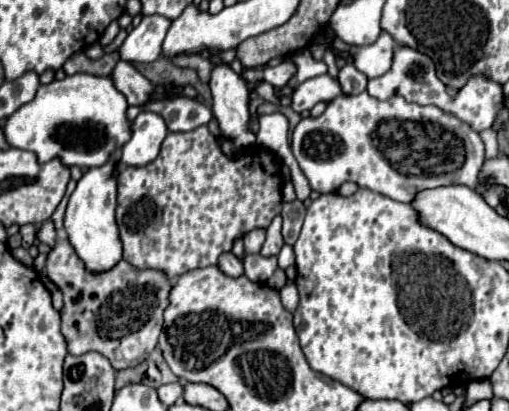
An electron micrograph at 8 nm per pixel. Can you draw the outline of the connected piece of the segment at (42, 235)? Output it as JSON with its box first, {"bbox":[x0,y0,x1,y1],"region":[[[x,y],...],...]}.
{"bbox":[37,220,55,246],"region":[[[49,220],[49,222],[45,222],[43,226],[41,226],[41,230],[39,230],[39,234],[37,234],[37,238],[41,240],[41,242],[45,242],[45,244],[49,244],[49,246],[53,246],[53,242],[55,242],[55,228],[53,228],[53,222]]]}

